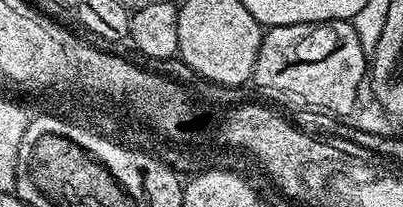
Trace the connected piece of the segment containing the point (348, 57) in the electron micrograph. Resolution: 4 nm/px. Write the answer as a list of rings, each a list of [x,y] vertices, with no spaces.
[[[348,20],[269,26],[260,40],[251,81],[264,90],[297,94],[304,98],[305,107],[323,108],[329,114],[345,116],[355,108],[360,85],[366,82],[366,52]]]

